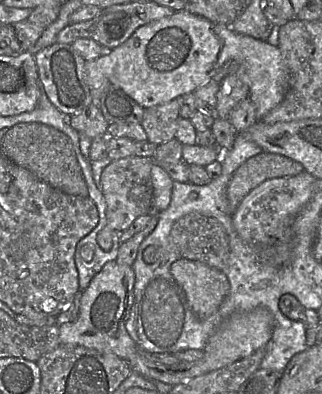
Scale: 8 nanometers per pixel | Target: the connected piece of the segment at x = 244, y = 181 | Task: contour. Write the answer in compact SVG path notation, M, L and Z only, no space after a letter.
M261 152L241 164L227 187L227 198L234 214L242 200L266 180L295 176L304 171L301 163L286 156Z

